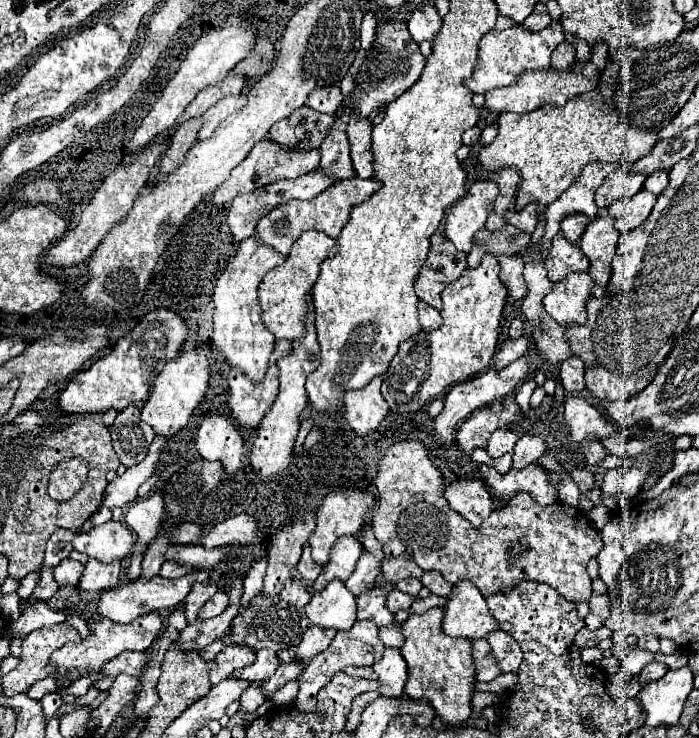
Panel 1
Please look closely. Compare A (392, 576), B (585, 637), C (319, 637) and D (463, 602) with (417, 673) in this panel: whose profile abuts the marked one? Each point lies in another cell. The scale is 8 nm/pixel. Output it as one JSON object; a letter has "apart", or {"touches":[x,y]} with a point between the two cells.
{"A":"apart","B":"apart","C":"apart","D":{"touches":[447,633]}}

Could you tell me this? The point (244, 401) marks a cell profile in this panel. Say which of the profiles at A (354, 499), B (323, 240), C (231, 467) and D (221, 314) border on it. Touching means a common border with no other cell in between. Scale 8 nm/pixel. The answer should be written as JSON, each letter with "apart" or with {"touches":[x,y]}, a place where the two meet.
{"A":"apart","B":{"touches":[284,338]},"C":{"touches":[233,421]},"D":{"touches":[264,374]}}

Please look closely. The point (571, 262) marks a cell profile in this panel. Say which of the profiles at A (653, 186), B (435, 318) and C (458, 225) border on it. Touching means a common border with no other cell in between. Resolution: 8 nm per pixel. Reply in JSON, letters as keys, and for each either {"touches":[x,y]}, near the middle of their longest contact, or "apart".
{"A":"apart","B":"apart","C":"apart"}

